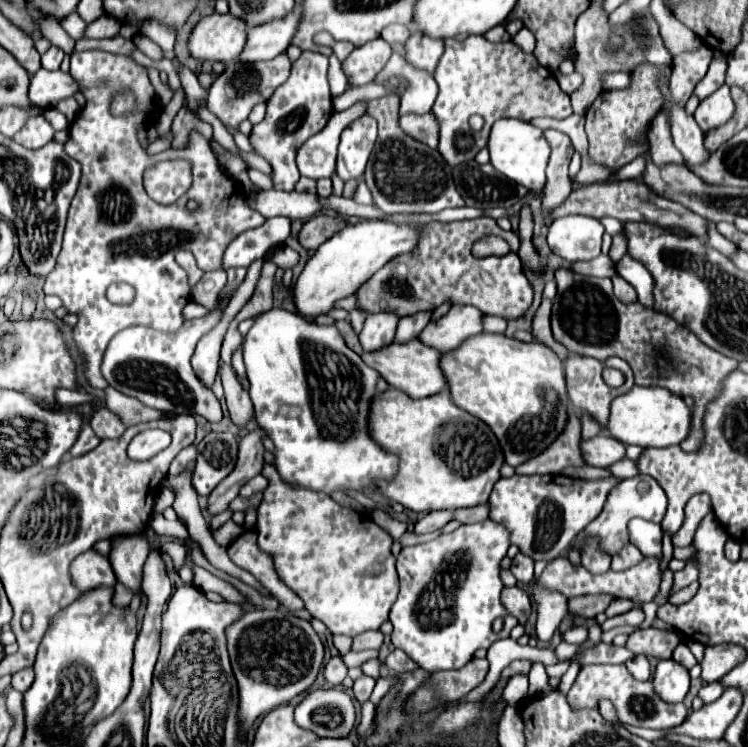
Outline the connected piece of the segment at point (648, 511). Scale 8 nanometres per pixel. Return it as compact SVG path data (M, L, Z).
M638 474L636 478L622 480L610 490L602 514L590 524L590 528L580 532L580 536L572 542L572 548L580 548L584 536L598 536L600 538L600 548L610 552L610 554L616 554L618 548L628 544L628 528L626 528L626 524L628 524L630 518L638 516L638 518L644 518L644 520L660 524L662 518L664 518L664 512L666 512L666 492L662 490L662 486L652 476Z

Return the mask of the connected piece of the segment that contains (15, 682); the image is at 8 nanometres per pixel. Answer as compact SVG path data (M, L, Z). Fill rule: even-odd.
M24 668L12 676L12 688L26 692L34 682L34 668Z

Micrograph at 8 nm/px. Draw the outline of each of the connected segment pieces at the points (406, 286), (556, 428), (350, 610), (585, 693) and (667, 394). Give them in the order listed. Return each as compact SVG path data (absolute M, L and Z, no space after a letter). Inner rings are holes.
M480 216L460 222L430 222L422 228L420 244L414 252L396 256L384 268L380 268L358 290L356 308L364 314L394 312L398 318L412 316L416 312L432 312L442 304L472 304L484 314L500 316L506 320L522 318L534 300L532 284L528 282L522 262L518 258L520 238L514 232L504 232L496 220ZM484 236L500 236L510 244L510 254L496 258L476 258L472 246Z
M484 332L484 334L480 334L480 336L472 336L470 340L466 340L466 342L462 344L462 348L456 348L454 352L446 352L446 354L442 356L440 366L442 366L442 370L444 370L444 374L446 374L448 382L450 382L450 394L452 394L454 404L460 406L462 410L470 412L472 416L480 418L482 422L486 422L486 424L496 432L496 438L498 438L498 442L500 442L500 446L502 446L502 450L504 450L504 456L506 456L506 464L510 464L510 466L514 466L514 468L520 466L520 464L524 464L526 460L542 454L542 452L564 432L564 428L566 428L566 424L568 424L570 398L568 398L568 394L566 394L564 366L562 366L562 360L558 358L558 354L556 354L552 348L544 346L542 342L536 342L536 340L534 340L534 342L520 342L520 340L508 338L508 336L504 336L504 334L488 334L488 332Z
M264 464L262 476L266 476L270 484L258 506L258 546L274 560L274 568L282 582L286 582L286 586L304 600L304 608L310 612L310 616L322 620L332 634L346 634L354 638L368 630L380 630L398 596L398 574L394 566L396 558L390 552L394 542L392 536L376 526L366 514L342 508L326 494L284 484L272 464Z
M588 664L588 666L580 668L580 674L576 676L576 680L570 688L570 696L568 696L570 706L596 708L600 698L608 698L616 706L618 720L622 724L630 724L630 726L642 726L642 728L652 728L652 730L670 730L670 728L680 726L684 722L684 718L688 716L688 708L684 706L684 702L666 704L654 692L650 680L648 682L634 680L624 664L618 664L618 666L614 666L614 664Z
M634 386L630 394L618 396L612 402L606 430L610 436L624 444L636 444L642 448L666 448L680 446L680 442L686 440L686 434L690 434L690 420L692 410L678 394L658 386Z

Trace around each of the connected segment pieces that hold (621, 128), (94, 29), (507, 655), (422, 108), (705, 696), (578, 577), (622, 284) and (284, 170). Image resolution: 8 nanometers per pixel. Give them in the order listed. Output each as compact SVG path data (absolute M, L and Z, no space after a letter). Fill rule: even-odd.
M642 63L636 70L632 70L632 84L626 90L610 90L602 92L592 108L586 112L586 134L590 140L588 156L590 160L616 160L616 170L626 166L630 160L634 160L640 152L636 146L630 144L632 136L646 136L648 126L652 118L660 110L660 100L663 100L658 90L658 74L672 74L672 67L658 68L648 63Z
M100 16L96 22L88 24L86 36L88 38L114 38L118 36L120 30L120 22L110 18L110 16Z
M504 638L494 642L488 648L488 662L490 662L490 674L486 676L486 680L474 688L468 696L464 696L464 700L478 700L482 694L490 692L492 686L496 684L496 680L500 678L500 672L514 660L524 658L524 660L532 660L532 662L544 662L544 664L556 664L556 656L552 650L540 650L540 648L530 648L530 646L520 646L518 642L514 642L512 638Z
M392 54L390 62L382 70L382 76L392 76L392 72L406 76L406 80L410 82L408 90L400 96L400 116L428 114L438 94L438 84L434 76L430 72L422 72L420 68L414 68L412 64L406 64L406 60L400 58L398 54Z
M712 682L712 684L708 684L708 686L704 686L700 692L698 692L698 696L700 696L700 700L704 702L704 704L712 704L714 700L718 700L720 696L722 696L722 686L718 684L718 682Z
M560 556L552 560L546 570L542 572L538 586L550 592L560 592L566 598L576 598L576 596L586 596L586 594L610 594L614 598L628 598L634 602L650 602L660 586L660 568L658 568L658 558L644 558L638 566L632 566L622 572L608 570L604 574L592 574L588 572L582 564L572 566L572 562L566 556Z
M614 276L612 282L614 282L614 294L618 296L618 300L622 300L622 302L626 302L626 304L638 302L638 296L636 296L632 284L626 284L626 280L622 280L620 276Z
M302 52L302 56L292 64L290 78L276 88L272 98L268 100L266 118L262 124L252 128L250 142L254 150L272 164L272 180L276 190L292 192L296 182L300 180L300 172L296 166L298 148L314 134L318 134L332 116L332 94L328 84L328 56L318 52Z

